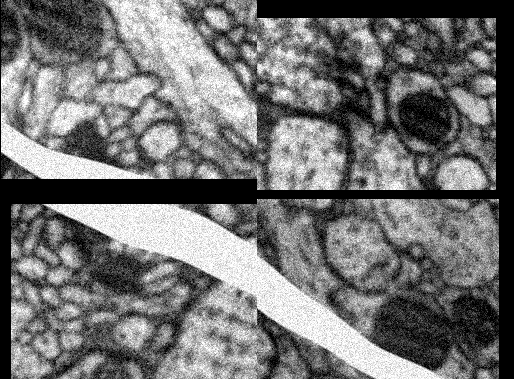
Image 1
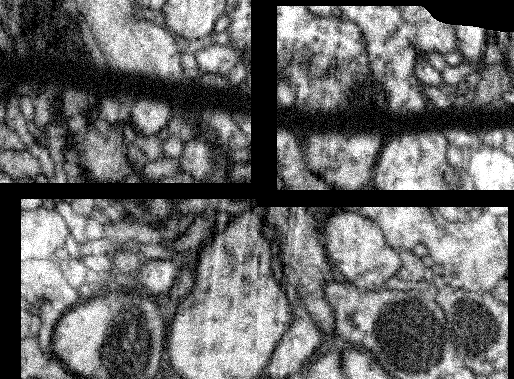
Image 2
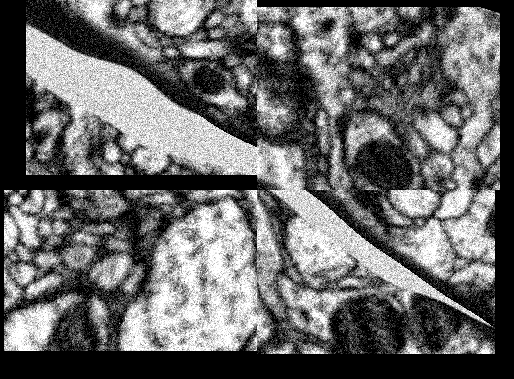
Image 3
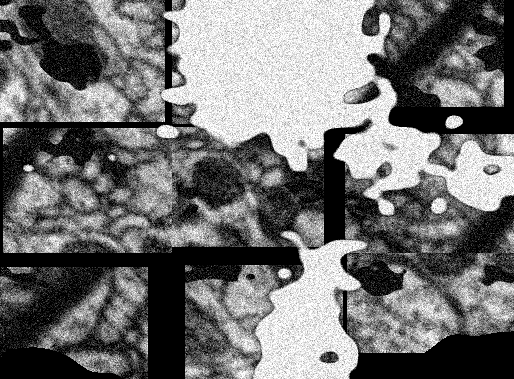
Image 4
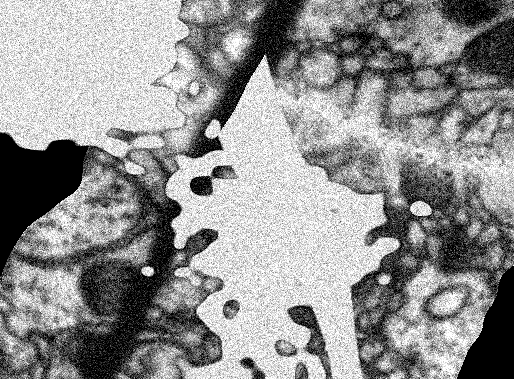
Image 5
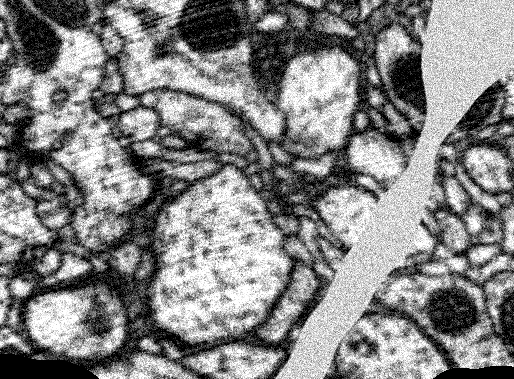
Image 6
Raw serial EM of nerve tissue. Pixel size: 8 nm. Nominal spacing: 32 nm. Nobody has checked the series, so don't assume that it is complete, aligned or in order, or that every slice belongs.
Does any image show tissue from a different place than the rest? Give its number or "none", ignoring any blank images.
none

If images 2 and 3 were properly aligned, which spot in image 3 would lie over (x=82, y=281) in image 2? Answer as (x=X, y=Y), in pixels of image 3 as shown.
(x=30, y=279)

